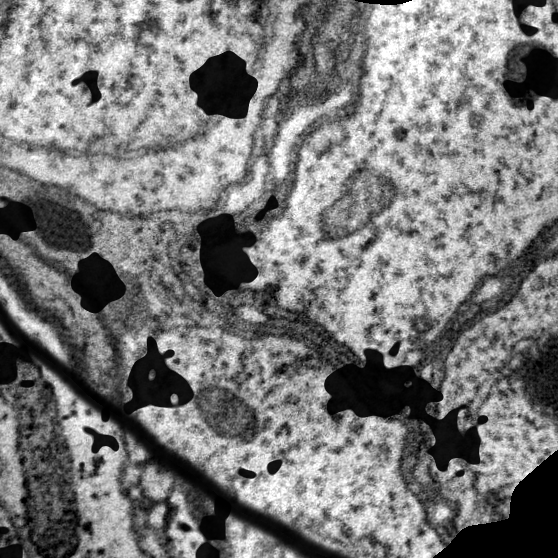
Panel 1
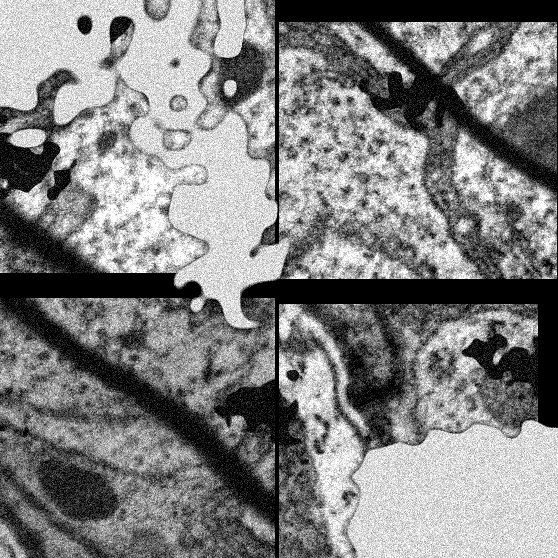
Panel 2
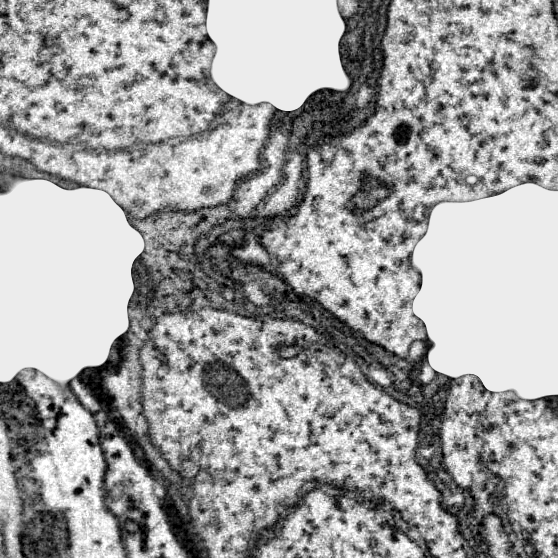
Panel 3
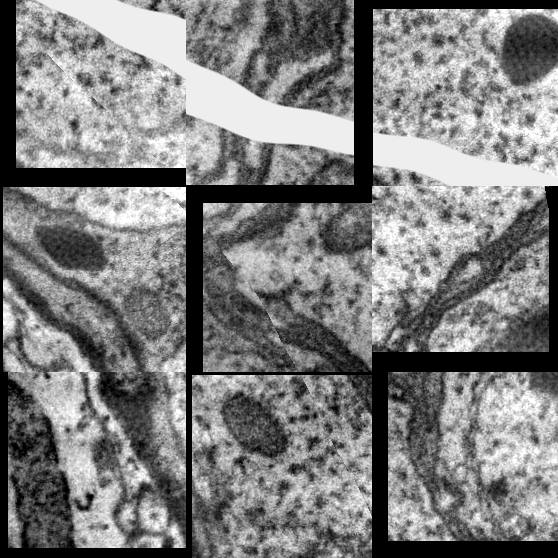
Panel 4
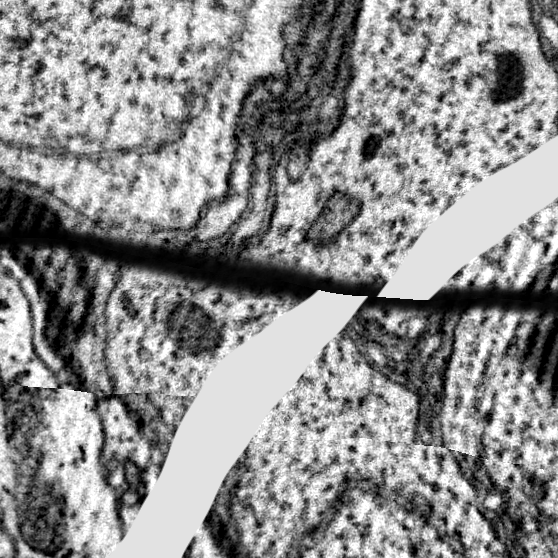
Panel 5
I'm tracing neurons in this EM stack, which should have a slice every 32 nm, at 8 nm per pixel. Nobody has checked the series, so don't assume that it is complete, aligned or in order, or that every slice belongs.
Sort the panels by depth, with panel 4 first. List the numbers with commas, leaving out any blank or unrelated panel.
4, 1, 2, 5, 3

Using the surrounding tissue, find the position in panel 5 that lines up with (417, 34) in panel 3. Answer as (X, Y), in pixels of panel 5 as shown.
(393, 45)

